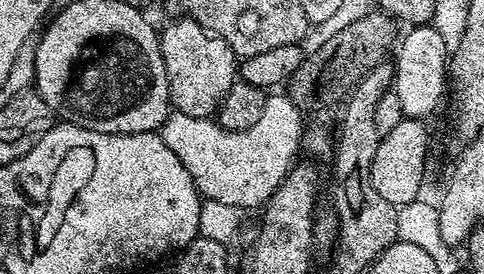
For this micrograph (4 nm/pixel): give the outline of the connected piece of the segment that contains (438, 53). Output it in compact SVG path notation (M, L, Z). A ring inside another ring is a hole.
M431 24L411 27L407 32L395 47L392 58L394 93L405 117L427 118L439 106L444 88L446 92L450 53L440 33Z

